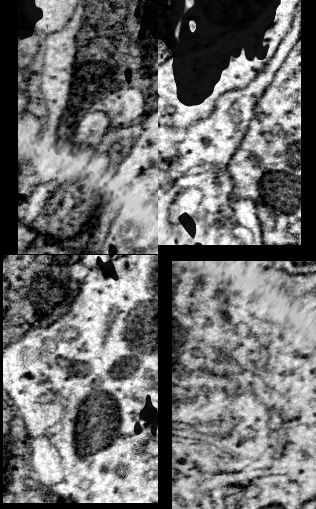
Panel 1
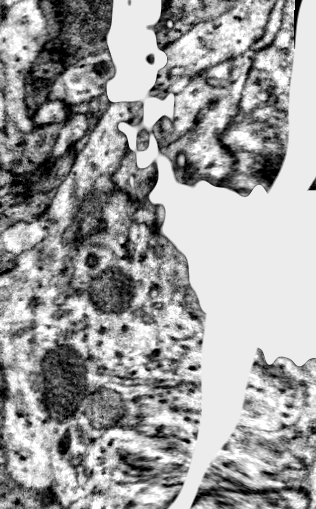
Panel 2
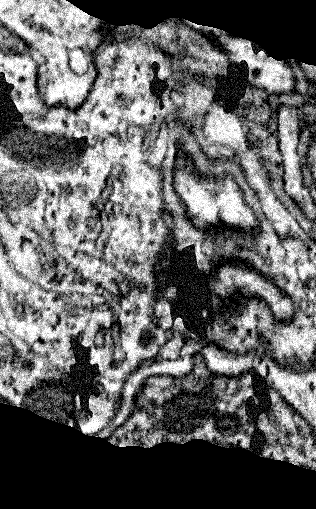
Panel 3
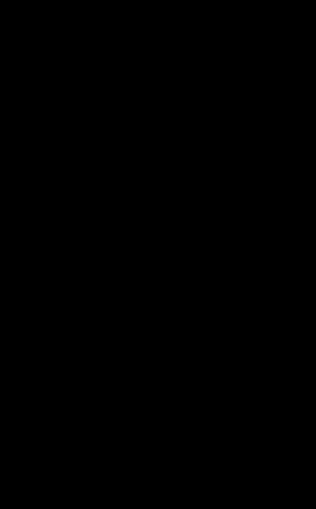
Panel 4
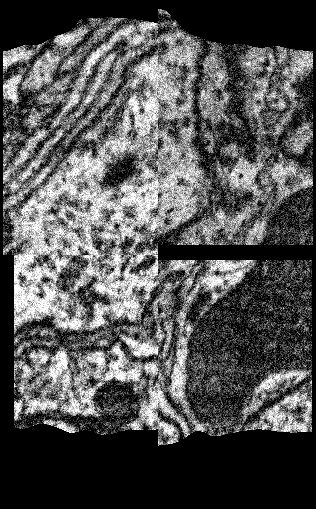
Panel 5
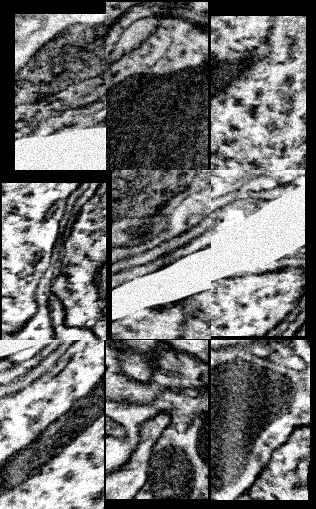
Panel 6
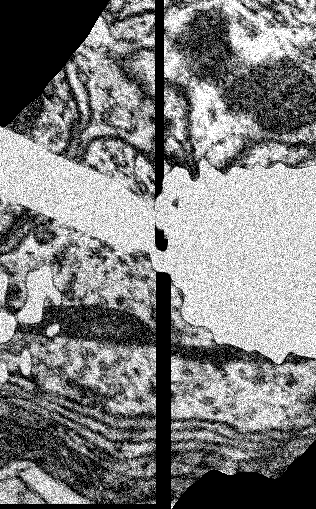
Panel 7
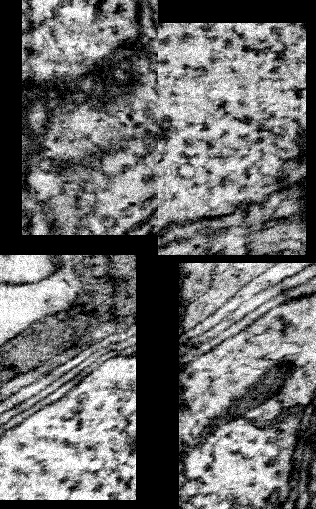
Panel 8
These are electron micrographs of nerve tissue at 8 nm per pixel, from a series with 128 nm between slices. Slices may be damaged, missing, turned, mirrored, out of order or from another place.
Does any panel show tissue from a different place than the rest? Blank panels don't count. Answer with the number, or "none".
none

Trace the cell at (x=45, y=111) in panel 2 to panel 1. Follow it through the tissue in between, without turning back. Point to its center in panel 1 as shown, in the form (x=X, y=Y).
(x=94, y=126)

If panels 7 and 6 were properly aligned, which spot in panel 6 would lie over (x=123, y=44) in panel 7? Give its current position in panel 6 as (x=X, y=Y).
(x=283, y=408)

